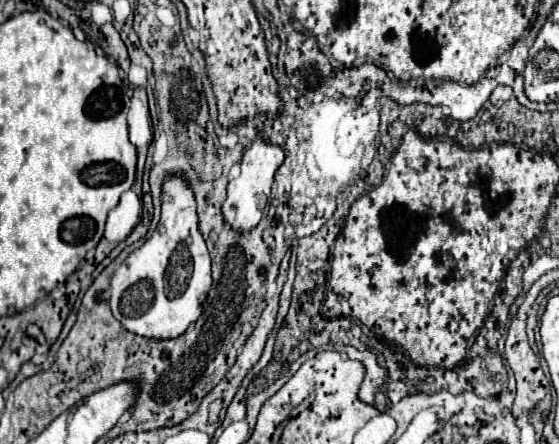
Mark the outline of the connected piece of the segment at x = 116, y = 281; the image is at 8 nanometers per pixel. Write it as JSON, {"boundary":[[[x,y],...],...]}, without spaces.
{"boundary":[[[171,175],[163,183],[161,221],[157,229],[111,277],[111,311],[131,333],[151,339],[173,339],[197,321],[209,287],[211,257],[197,225],[193,191],[189,191],[189,183],[181,175]]]}

